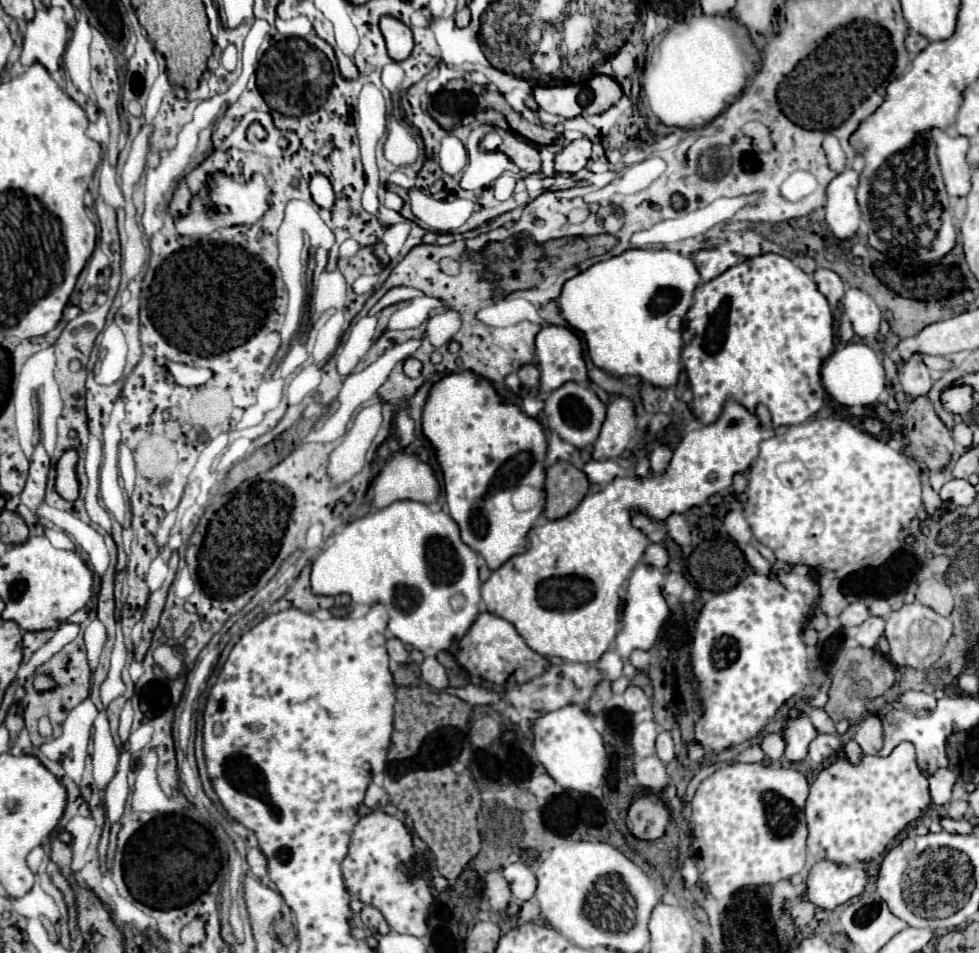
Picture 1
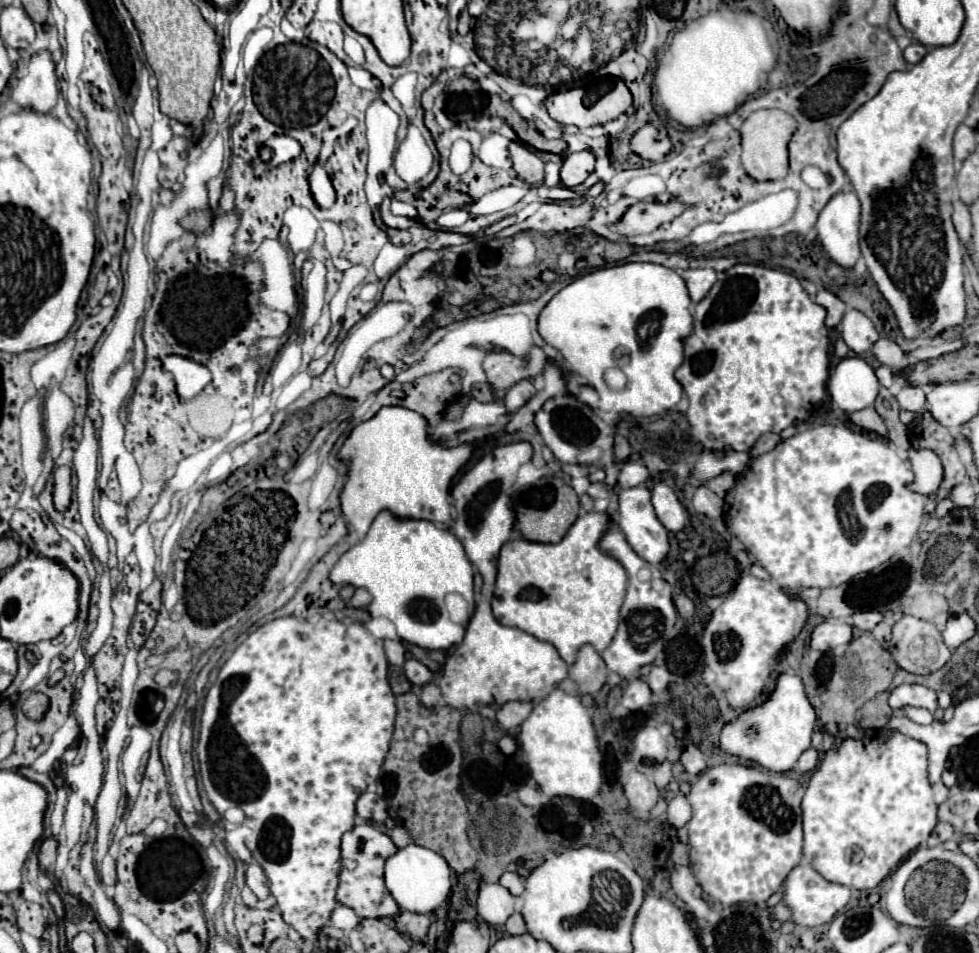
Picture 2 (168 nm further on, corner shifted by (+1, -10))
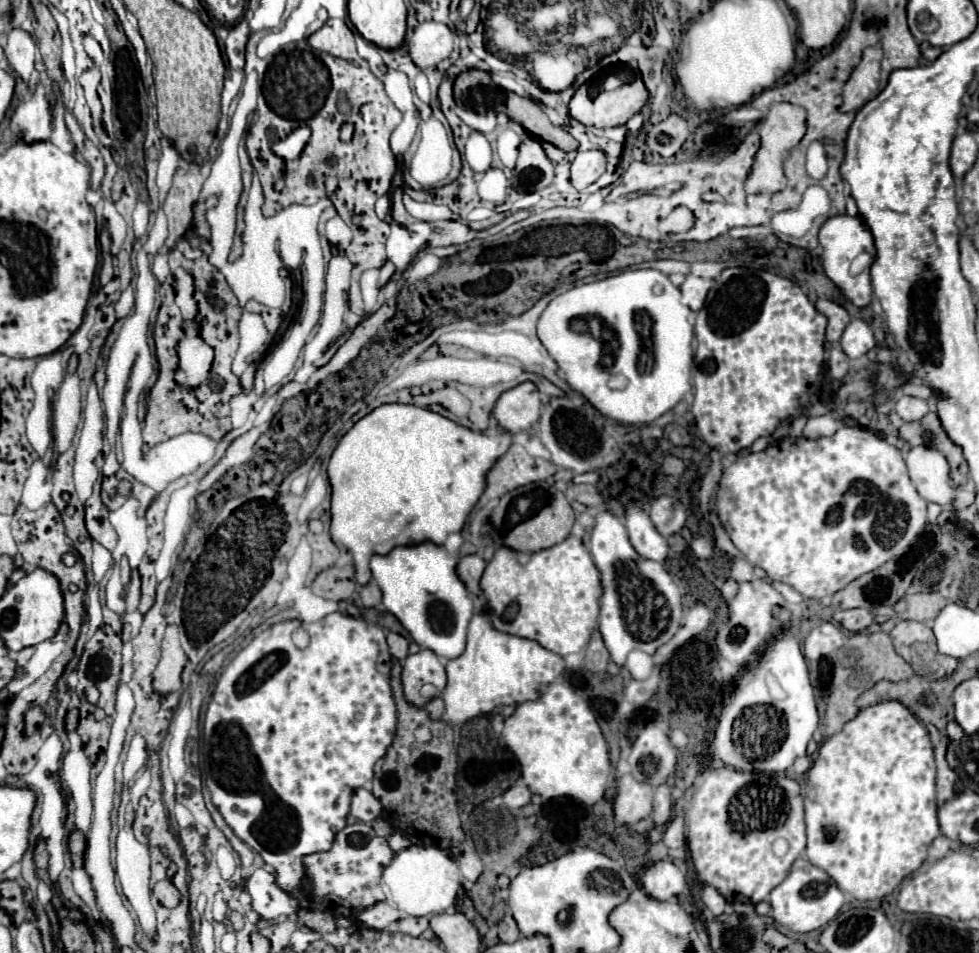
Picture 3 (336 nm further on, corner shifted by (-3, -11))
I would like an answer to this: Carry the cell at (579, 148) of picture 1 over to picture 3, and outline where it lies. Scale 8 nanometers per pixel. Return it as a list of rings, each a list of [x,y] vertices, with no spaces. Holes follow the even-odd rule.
[[[579,151],[571,163],[571,183],[585,189],[605,173],[605,155],[601,151]]]

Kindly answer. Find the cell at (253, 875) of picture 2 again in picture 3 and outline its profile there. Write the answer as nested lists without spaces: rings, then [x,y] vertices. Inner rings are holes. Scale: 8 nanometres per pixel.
[[[257,869],[247,879],[245,887],[253,899],[253,909],[261,915],[261,919],[277,919],[279,915],[291,915],[299,909],[297,899],[283,893],[275,885],[275,875],[265,869]]]

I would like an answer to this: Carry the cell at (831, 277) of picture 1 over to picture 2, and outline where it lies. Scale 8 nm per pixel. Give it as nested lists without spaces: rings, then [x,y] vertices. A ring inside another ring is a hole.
[[[819,288],[817,296],[815,296],[815,302],[821,304],[821,306],[827,310],[827,318],[825,318],[827,328],[829,328],[829,330],[837,328],[837,324],[839,324],[841,318],[843,318],[843,314],[847,312],[847,306],[845,306],[833,292],[829,292],[829,290],[825,290],[825,288]]]

